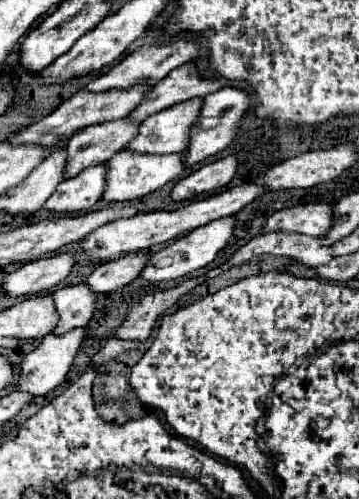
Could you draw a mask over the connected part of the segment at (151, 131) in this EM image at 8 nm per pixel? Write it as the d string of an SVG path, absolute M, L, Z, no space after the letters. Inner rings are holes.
M188 99L172 105L160 113L150 115L142 127L138 137L130 141L126 147L138 153L182 153L188 149L190 131L200 119L202 99Z

